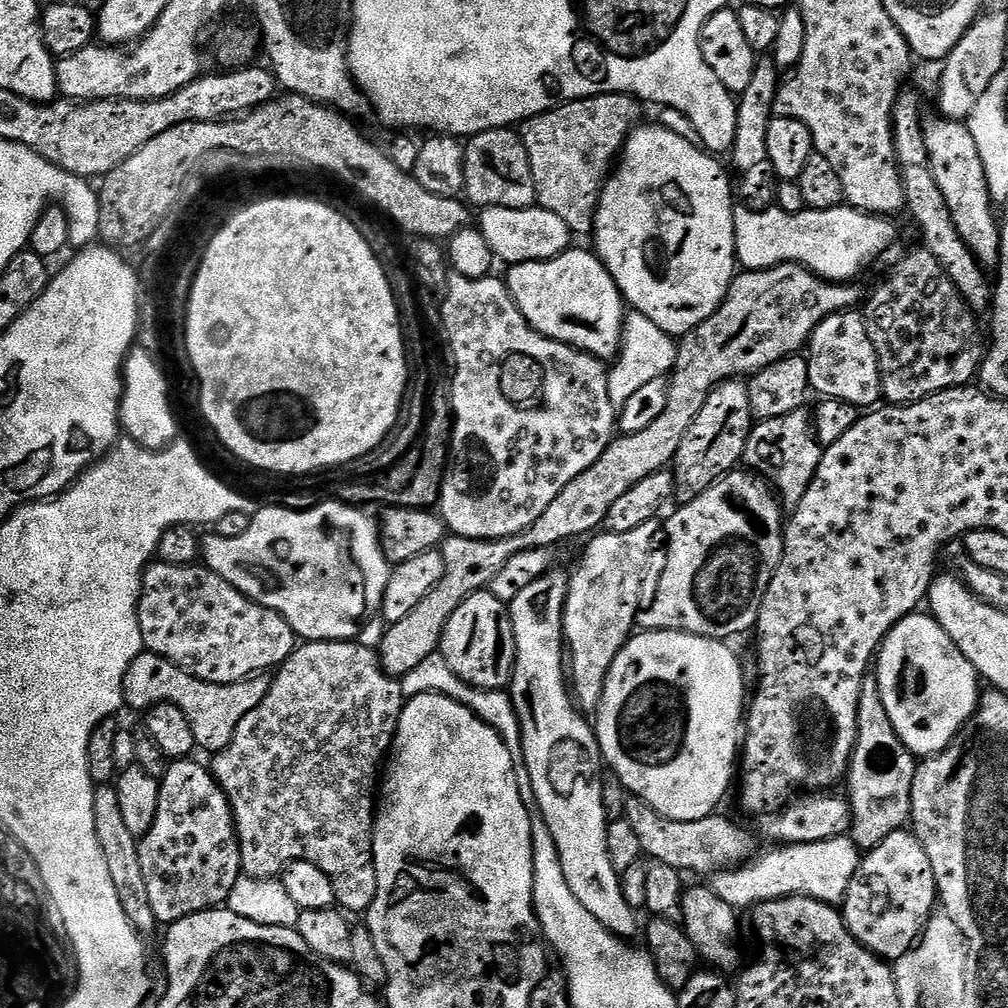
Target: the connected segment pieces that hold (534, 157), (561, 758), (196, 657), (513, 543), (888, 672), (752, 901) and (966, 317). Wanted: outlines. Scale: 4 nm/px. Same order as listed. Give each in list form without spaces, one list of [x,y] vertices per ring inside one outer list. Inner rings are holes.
[[[611,92],[559,104],[548,112],[525,120],[519,129],[520,138],[526,146],[526,154],[530,158],[530,170],[534,174],[536,204],[550,210],[550,214],[558,214],[558,218],[562,218],[562,222],[566,222],[566,226],[577,237],[584,236],[587,232],[589,235],[593,231],[596,207],[600,205],[600,191],[608,181],[628,135],[641,123],[639,107],[641,105],[636,97],[623,92]]]
[[[553,570],[538,578],[538,582],[526,586],[526,590],[522,590],[522,594],[512,600],[510,611],[516,639],[516,665],[510,695],[522,730],[524,764],[530,770],[534,798],[540,807],[539,816],[546,826],[550,826],[550,834],[554,834],[554,846],[558,846],[558,858],[562,858],[562,874],[566,874],[566,883],[570,885],[574,898],[578,898],[578,902],[582,902],[582,906],[586,906],[586,910],[590,910],[590,914],[594,914],[602,926],[621,938],[632,938],[636,932],[637,913],[622,894],[621,873],[614,870],[610,862],[610,850],[606,850],[610,821],[603,808],[603,776],[606,771],[604,755],[600,753],[595,727],[572,695],[570,677],[566,671],[564,607],[569,587],[569,573]]]
[[[163,562],[149,564],[147,571],[144,572],[144,581],[142,582],[142,590],[140,591],[138,622],[142,630],[142,642],[147,651],[158,654],[167,660],[172,660],[180,665],[181,668],[191,672],[193,676],[197,676],[199,680],[205,680],[211,684],[237,684],[257,674],[267,673],[267,668],[272,668],[271,670],[279,669],[281,664],[288,661],[292,651],[298,647],[296,631],[288,625],[286,618],[282,618],[274,610],[270,610],[266,606],[254,602],[246,594],[242,594],[234,586],[230,586],[230,582],[226,582],[226,578],[222,578],[218,574],[211,572],[207,566],[183,568],[182,566],[170,566]]]
[[[779,264],[773,268],[741,271],[732,279],[726,298],[714,315],[687,332],[679,341],[676,365],[670,373],[666,410],[662,410],[662,414],[658,414],[658,418],[654,418],[654,422],[650,422],[646,430],[617,435],[602,454],[602,458],[598,458],[598,462],[594,462],[590,470],[578,474],[578,478],[574,478],[574,482],[570,482],[570,486],[566,486],[566,490],[562,490],[562,494],[558,494],[558,498],[554,498],[554,502],[546,506],[542,518],[538,518],[538,522],[534,522],[534,526],[530,526],[525,532],[501,540],[475,540],[455,534],[445,539],[442,551],[446,562],[446,574],[442,574],[442,582],[438,582],[438,586],[434,586],[434,590],[430,590],[430,594],[426,594],[426,598],[422,598],[422,602],[418,602],[418,606],[414,606],[414,610],[406,614],[406,618],[402,618],[402,622],[394,622],[383,629],[385,632],[380,644],[378,643],[378,655],[385,672],[390,676],[402,678],[410,674],[410,670],[414,670],[414,666],[420,665],[426,658],[437,655],[444,627],[446,622],[450,622],[450,614],[458,610],[458,606],[467,596],[485,591],[491,585],[494,574],[501,572],[521,552],[529,552],[532,548],[552,550],[555,549],[555,544],[560,544],[563,540],[572,540],[575,536],[587,537],[595,533],[603,525],[610,506],[614,506],[614,502],[618,502],[618,498],[622,498],[626,490],[638,486],[638,482],[646,478],[663,473],[671,465],[672,459],[678,454],[678,446],[686,430],[690,430],[690,422],[698,418],[698,410],[702,410],[706,398],[714,388],[725,380],[751,378],[774,362],[797,355],[807,345],[818,322],[830,318],[830,314],[835,312],[855,309],[861,303],[862,292],[860,296],[856,286],[852,282],[824,280],[800,264]]]
[[[930,614],[920,615],[899,620],[888,631],[874,664],[874,679],[900,741],[913,756],[927,758],[944,751],[976,713],[982,687],[975,666],[958,650],[950,634]]]
[[[851,835],[835,836],[822,842],[809,844],[789,844],[773,847],[773,852],[757,855],[751,862],[726,872],[717,872],[711,877],[710,887],[717,896],[737,910],[751,910],[757,904],[765,904],[771,900],[782,900],[787,896],[809,896],[820,900],[823,904],[840,906],[844,903],[844,895],[860,868],[862,850],[852,840]]]
[[[916,246],[913,252],[906,253],[889,270],[888,277],[869,296],[867,293],[862,311],[870,342],[874,342],[874,350],[878,354],[883,399],[889,405],[913,404],[933,396],[935,392],[971,385],[977,379],[982,359],[977,313],[960,297],[946,270],[938,266],[938,258],[934,258],[934,254],[922,246]]]

